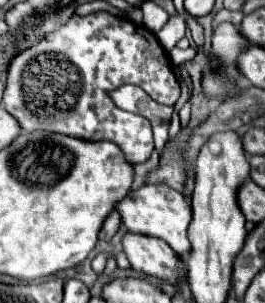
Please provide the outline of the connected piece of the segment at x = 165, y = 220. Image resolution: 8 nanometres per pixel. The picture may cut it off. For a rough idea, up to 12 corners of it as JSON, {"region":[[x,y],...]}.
{"region":[[142,185],[116,203],[128,231],[190,251],[192,209],[168,185]]}

